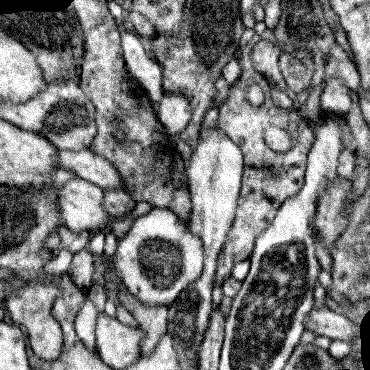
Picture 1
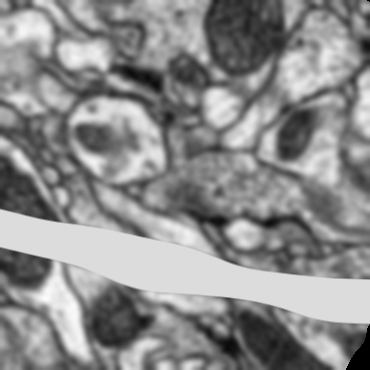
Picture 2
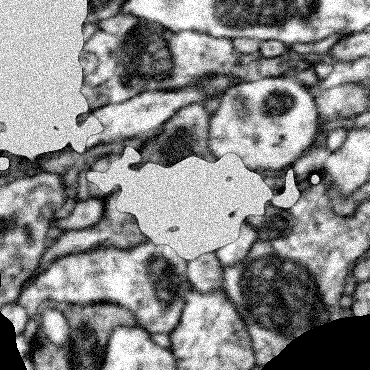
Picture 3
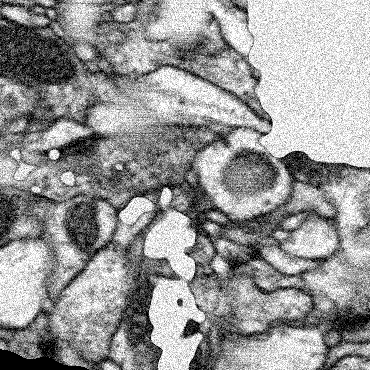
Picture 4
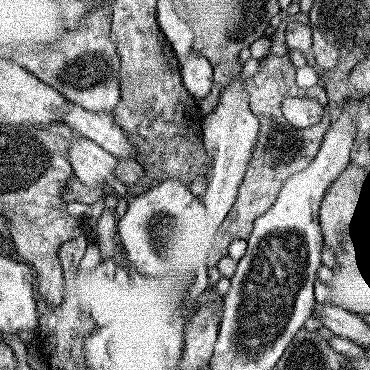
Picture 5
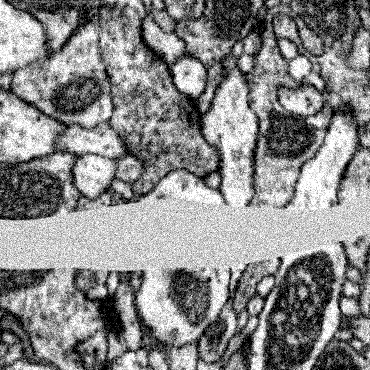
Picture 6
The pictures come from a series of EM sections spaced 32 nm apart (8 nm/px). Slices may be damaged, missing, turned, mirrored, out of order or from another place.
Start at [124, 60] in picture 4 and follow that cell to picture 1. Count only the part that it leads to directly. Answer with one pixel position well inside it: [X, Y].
[269, 178]

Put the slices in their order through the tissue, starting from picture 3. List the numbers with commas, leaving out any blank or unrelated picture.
3, 2, 6, 5, 4, 1

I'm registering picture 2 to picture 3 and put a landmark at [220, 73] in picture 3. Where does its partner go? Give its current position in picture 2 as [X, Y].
[99, 201]

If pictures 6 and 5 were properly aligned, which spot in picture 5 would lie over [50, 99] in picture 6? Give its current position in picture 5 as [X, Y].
[52, 70]

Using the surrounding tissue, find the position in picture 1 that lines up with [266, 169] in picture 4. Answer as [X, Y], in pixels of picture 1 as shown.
[169, 278]

